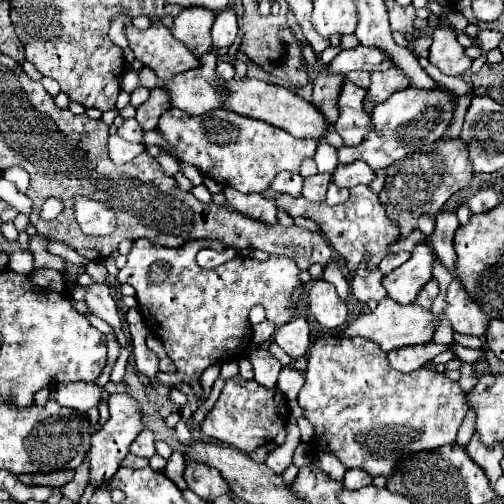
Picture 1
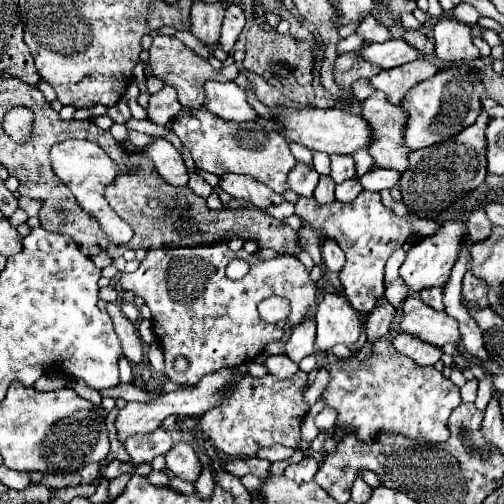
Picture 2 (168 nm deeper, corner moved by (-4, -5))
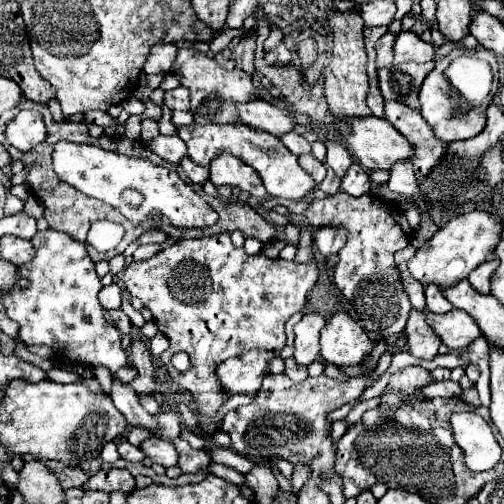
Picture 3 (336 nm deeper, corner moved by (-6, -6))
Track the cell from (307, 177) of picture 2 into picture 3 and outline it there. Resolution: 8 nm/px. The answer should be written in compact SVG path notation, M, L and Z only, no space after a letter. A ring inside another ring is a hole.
M301 155L301 157L299 157L299 165L315 179L317 185L319 185L319 181L325 177L325 167L323 167L313 155Z

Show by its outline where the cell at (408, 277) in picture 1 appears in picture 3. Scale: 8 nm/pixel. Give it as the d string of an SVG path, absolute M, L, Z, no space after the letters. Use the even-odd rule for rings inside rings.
M471 211L445 223L409 261L409 273L423 285L451 287L465 279L475 267L493 257L493 247L499 243L503 221L483 211Z

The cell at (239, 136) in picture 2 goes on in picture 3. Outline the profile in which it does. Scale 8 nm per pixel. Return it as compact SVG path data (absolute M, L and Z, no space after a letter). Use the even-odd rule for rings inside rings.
M193 123L189 127L179 127L179 137L185 141L191 161L205 167L205 169L211 167L211 161L219 153L229 153L229 155L239 157L243 163L247 163L249 167L253 167L261 175L267 193L273 197L301 199L311 189L315 189L315 181L311 179L311 175L307 175L299 167L297 157L291 155L291 151L287 151L287 147L281 143L281 139L277 135L271 135L267 131L259 131L259 129L253 129L243 123L229 123L229 125Z

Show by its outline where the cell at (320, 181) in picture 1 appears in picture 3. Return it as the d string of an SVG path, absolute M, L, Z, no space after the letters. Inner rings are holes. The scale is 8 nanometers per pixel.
M327 169L327 177L319 183L319 189L325 195L335 195L339 191L339 185L341 185L341 179L333 173L333 169Z

